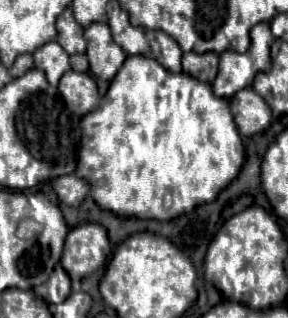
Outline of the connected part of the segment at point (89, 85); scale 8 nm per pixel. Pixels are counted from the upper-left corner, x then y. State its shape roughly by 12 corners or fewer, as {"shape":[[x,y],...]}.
{"shape":[[68,70],[58,92],[76,116],[100,100],[94,78]]}

